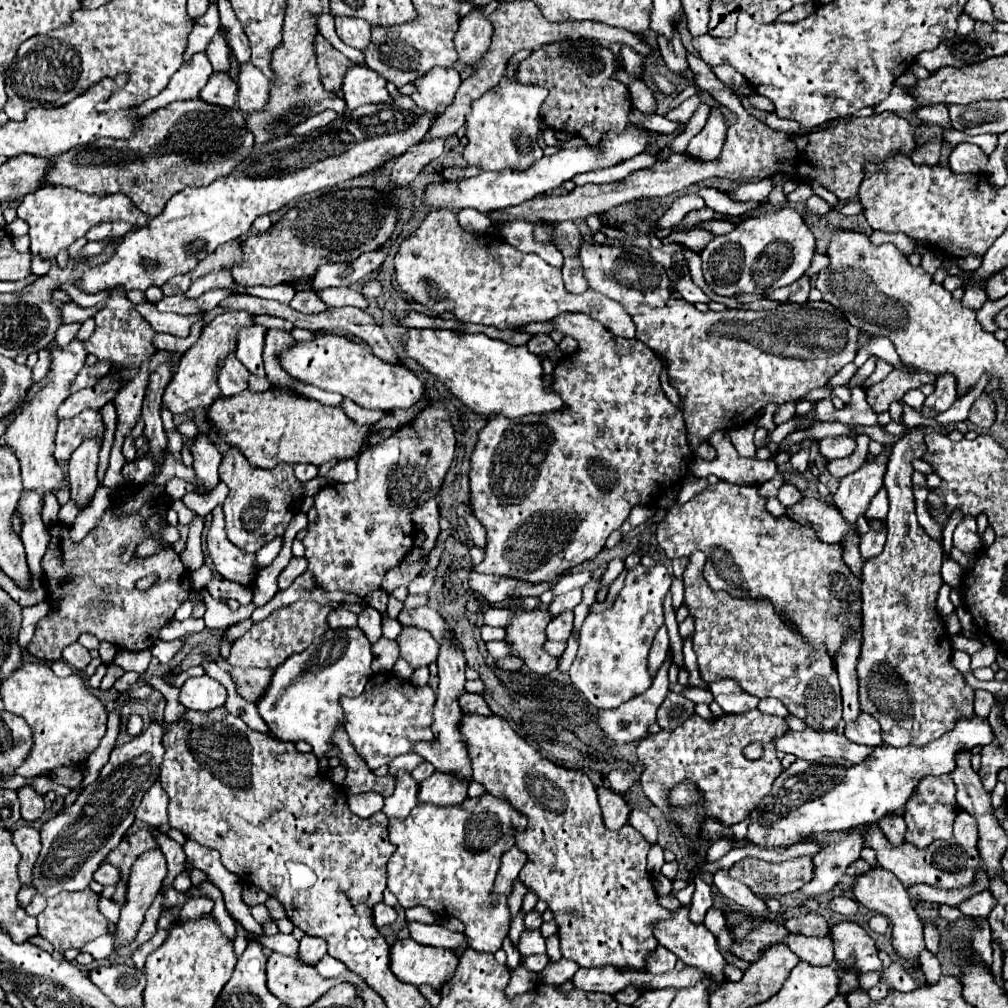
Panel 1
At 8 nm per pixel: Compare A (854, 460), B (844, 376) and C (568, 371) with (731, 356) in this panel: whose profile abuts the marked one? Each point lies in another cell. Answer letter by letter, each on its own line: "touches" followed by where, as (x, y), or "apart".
A: apart
B: touches (837, 372)
C: touches (651, 350)

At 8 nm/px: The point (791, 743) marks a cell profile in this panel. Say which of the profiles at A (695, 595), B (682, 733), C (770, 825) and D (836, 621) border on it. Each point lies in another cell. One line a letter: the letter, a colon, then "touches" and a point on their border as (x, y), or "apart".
A: touches (820, 729)
B: touches (778, 737)
C: touches (838, 758)
D: apart

